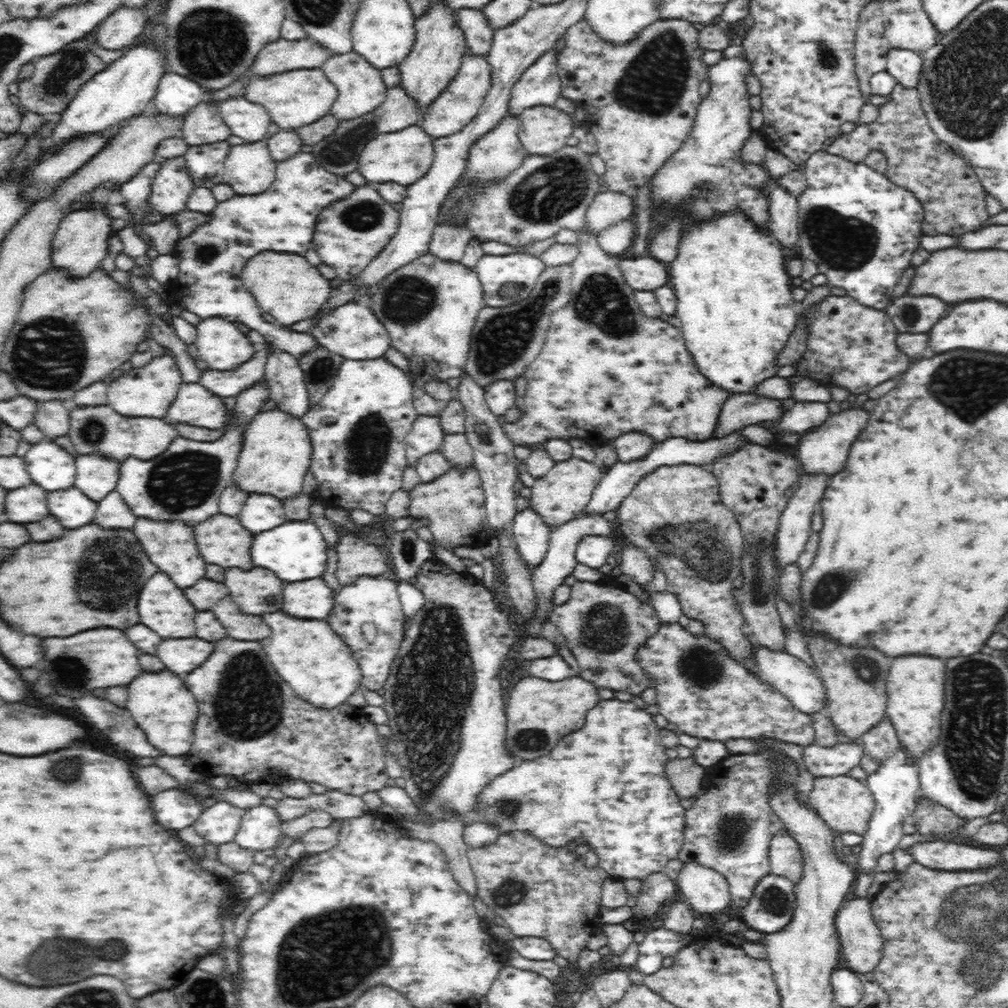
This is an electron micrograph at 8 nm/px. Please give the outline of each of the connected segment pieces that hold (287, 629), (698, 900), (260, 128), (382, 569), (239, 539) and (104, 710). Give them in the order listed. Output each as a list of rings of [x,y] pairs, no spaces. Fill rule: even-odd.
[[[282,610],[262,618],[272,628],[272,636],[262,642],[262,648],[282,680],[286,680],[300,698],[325,711],[346,703],[350,694],[358,691],[363,678],[359,665],[324,620],[290,620]]]
[[[684,863],[676,885],[680,898],[697,916],[716,914],[732,906],[726,878],[700,863]]]
[[[236,97],[218,104],[218,110],[234,136],[240,136],[246,143],[264,140],[271,123],[265,105]]]
[[[347,534],[338,539],[337,556],[335,576],[343,587],[366,575],[381,577],[390,574],[380,547],[372,546],[358,536]]]
[[[210,516],[202,524],[194,526],[198,550],[208,564],[230,566],[230,568],[246,568],[250,570],[250,544],[252,536],[242,528],[238,517]]]
[[[90,693],[74,697],[74,705],[84,710],[82,716],[86,716],[90,724],[102,730],[122,750],[130,752],[132,758],[156,758],[161,754],[147,742],[142,728],[131,718],[127,707],[114,706],[108,699],[102,700]]]

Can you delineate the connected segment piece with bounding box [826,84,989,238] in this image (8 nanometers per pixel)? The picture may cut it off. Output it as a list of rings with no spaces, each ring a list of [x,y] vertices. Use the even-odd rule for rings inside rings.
[[[896,84],[889,97],[885,104],[877,106],[878,117],[874,122],[856,123],[852,132],[837,136],[826,151],[862,163],[874,150],[884,154],[889,180],[911,191],[924,207],[923,235],[946,234],[960,238],[980,231],[989,215],[986,210],[987,194],[977,175],[950,145],[936,136],[920,104],[917,88]]]

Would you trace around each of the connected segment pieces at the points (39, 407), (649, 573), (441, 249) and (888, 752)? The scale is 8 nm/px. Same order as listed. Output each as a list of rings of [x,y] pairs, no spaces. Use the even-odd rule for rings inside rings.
[[[61,400],[39,402],[36,405],[33,424],[48,440],[66,436],[70,428],[70,419],[67,418],[69,410],[70,406]]]
[[[632,544],[622,548],[620,553],[622,563],[614,567],[610,572],[610,577],[615,578],[621,574],[630,576],[634,583],[645,586],[647,592],[649,585],[654,579],[654,567],[650,562],[650,556],[646,550],[641,550]]]
[[[436,224],[428,252],[434,253],[438,259],[460,262],[464,250],[473,239],[468,226],[452,227],[451,224]]]
[[[885,717],[876,727],[865,732],[861,738],[865,753],[879,765],[888,757],[892,756],[901,746],[896,729],[890,723],[890,719]]]

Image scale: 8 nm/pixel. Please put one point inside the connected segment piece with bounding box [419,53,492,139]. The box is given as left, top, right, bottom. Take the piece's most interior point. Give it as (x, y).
(459, 104)

